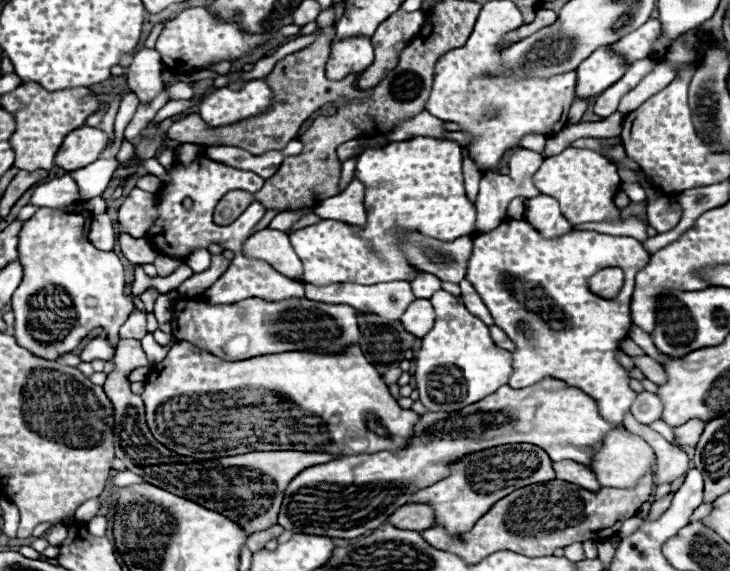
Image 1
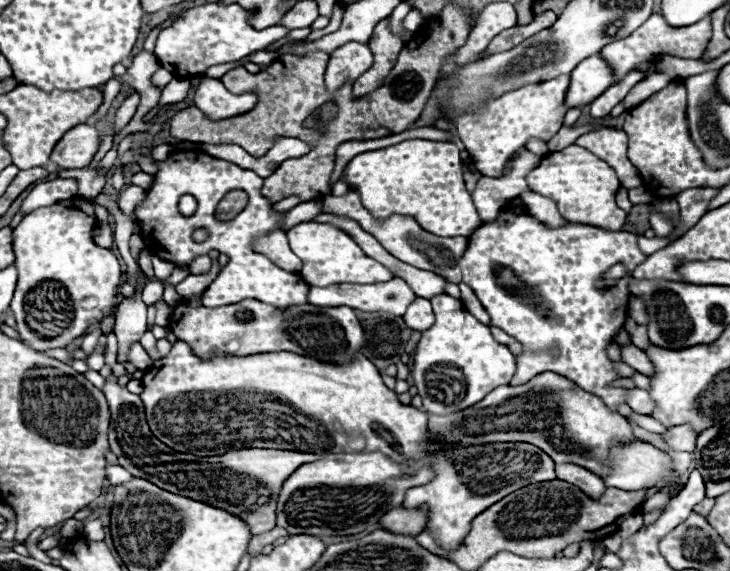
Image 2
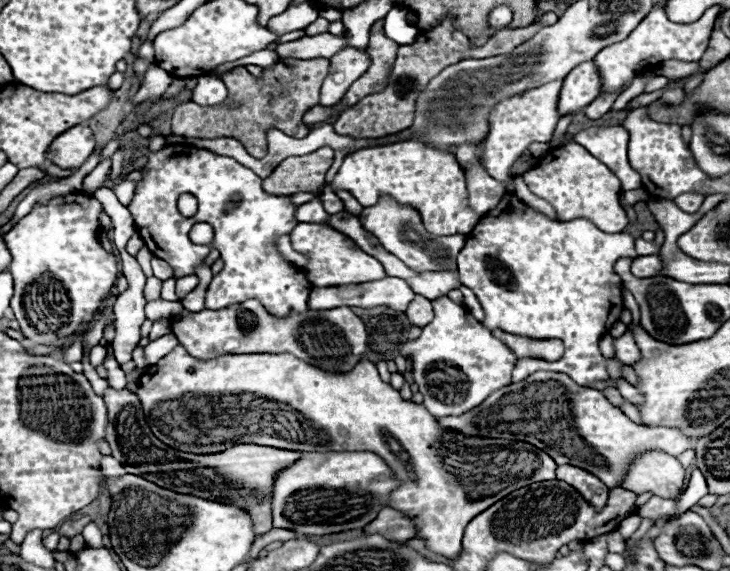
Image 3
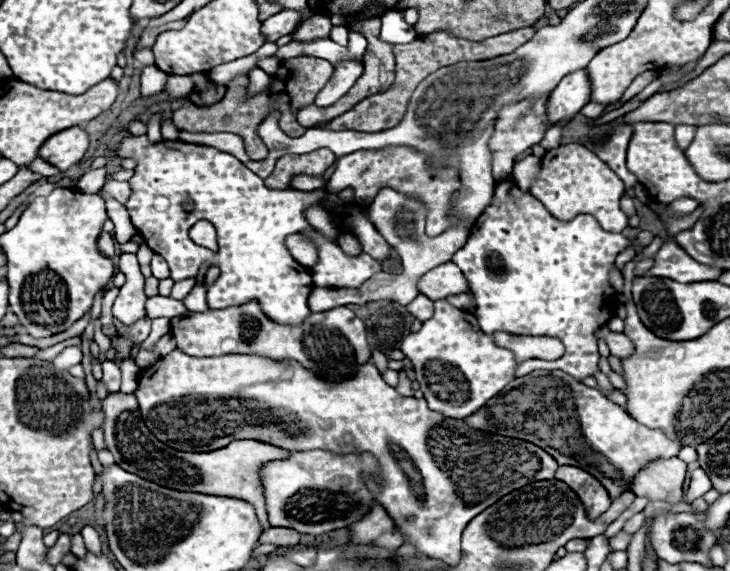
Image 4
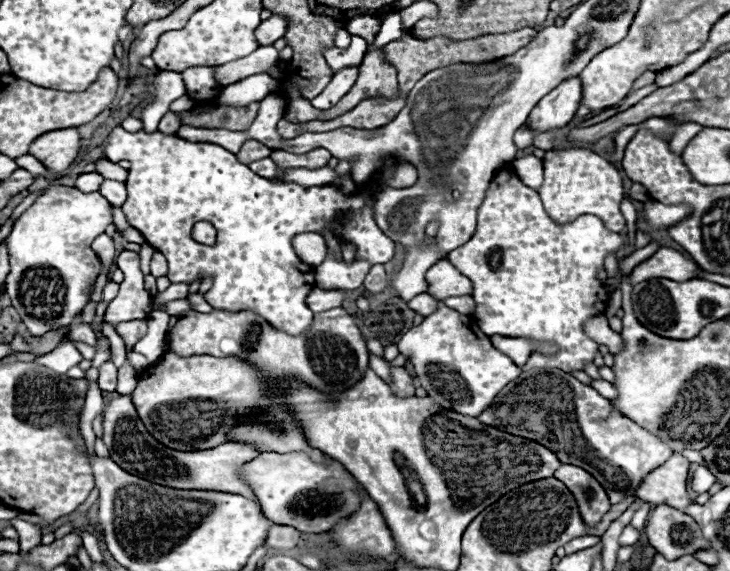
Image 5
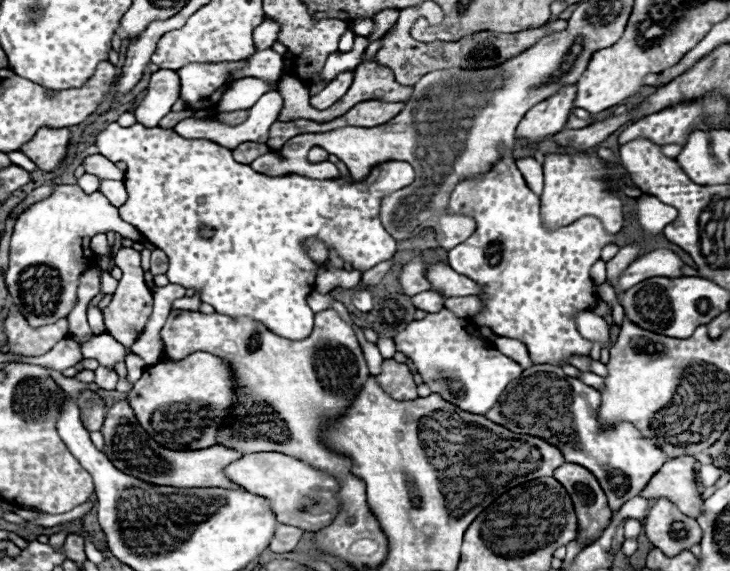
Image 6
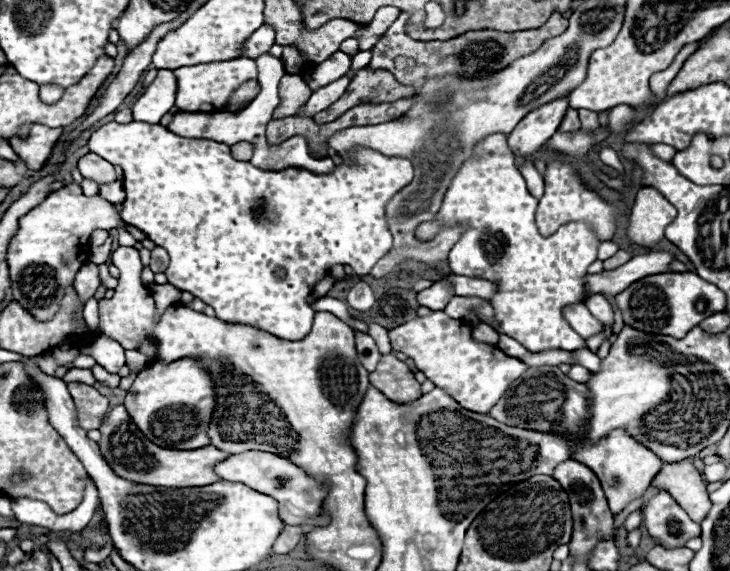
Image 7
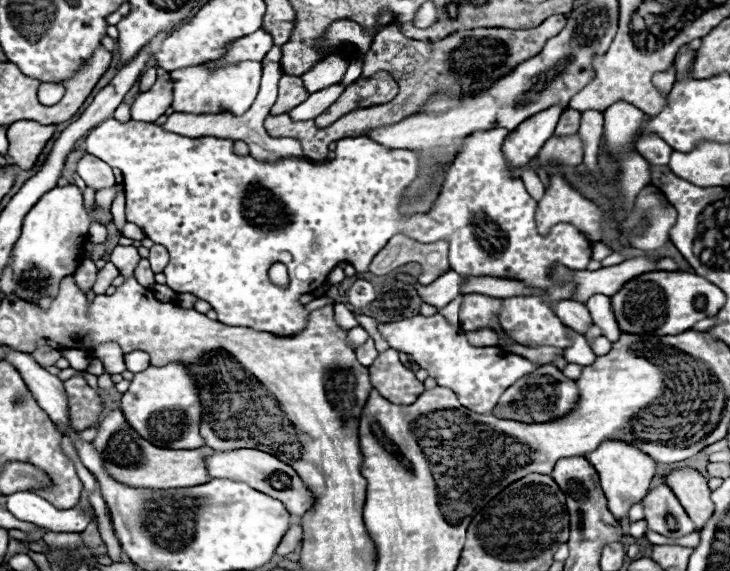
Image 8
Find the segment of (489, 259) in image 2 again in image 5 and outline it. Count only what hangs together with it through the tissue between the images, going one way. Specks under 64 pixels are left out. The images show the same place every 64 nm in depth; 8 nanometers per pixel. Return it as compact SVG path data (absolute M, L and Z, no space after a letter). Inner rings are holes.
M512 166L500 168L484 194L484 200L478 208L478 226L474 236L460 248L448 254L448 260L472 280L474 300L476 300L476 322L480 330L488 336L500 334L510 338L528 338L536 342L554 342L558 352L552 356L532 352L530 362L522 370L530 368L560 368L564 372L582 370L586 362L594 360L598 344L582 332L582 324L596 314L602 314L608 304L608 294L598 280L598 268L604 264L608 252L620 250L624 240L620 234L614 234L604 228L602 220L591 214L581 215L570 224L556 224L548 218L542 208L540 196L536 190L522 184Z

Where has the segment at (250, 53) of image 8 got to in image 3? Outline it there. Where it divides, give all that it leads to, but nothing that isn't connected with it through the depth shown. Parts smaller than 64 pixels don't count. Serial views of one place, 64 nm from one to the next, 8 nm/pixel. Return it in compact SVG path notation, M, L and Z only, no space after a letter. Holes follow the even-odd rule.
M298 4L298 6L290 6L286 12L270 18L268 22L268 30L274 32L276 36L284 36L286 32L294 32L294 30L302 30L308 24L312 24L318 18L318 10L310 4Z

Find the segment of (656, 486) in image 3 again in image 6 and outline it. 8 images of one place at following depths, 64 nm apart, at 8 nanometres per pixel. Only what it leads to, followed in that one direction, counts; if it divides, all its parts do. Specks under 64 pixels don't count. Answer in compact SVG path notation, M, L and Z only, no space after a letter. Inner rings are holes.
M692 456L666 460L664 466L652 476L650 484L642 490L640 496L644 498L666 496L682 512L686 512L686 516L698 518L704 510L704 500L700 484L694 474L694 462L696 460Z

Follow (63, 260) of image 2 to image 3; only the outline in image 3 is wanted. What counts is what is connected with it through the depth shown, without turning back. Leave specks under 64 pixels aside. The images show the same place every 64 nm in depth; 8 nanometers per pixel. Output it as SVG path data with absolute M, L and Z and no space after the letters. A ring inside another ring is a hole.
M72 192L72 194L66 194L66 196L54 196L48 200L48 204L34 204L32 212L26 214L10 232L4 234L4 244L8 246L10 254L12 254L12 264L10 264L10 274L12 274L12 280L14 280L14 296L10 300L10 306L16 314L16 320L20 324L20 330L26 338L30 338L34 344L50 344L54 342L56 338L62 338L62 336L68 336L72 334L80 322L90 322L92 320L92 314L96 310L102 308L102 300L106 300L110 296L110 290L118 278L118 268L116 268L116 258L114 254L106 252L100 242L98 242L98 232L100 232L100 214L102 214L102 204L94 198L94 196L86 196L82 192Z

